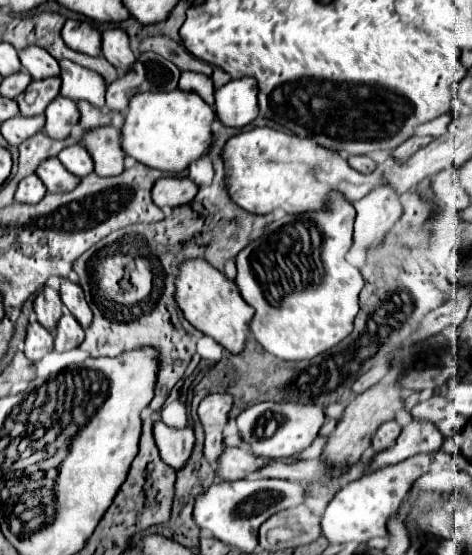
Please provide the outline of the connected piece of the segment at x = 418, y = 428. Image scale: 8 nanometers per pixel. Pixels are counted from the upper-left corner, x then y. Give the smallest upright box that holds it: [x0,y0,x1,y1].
[373,419,443,466]

